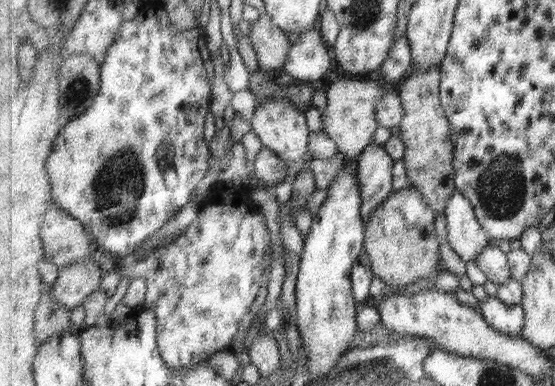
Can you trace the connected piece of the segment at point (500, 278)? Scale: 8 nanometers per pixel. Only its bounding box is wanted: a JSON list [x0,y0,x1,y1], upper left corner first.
[476,243,513,286]

